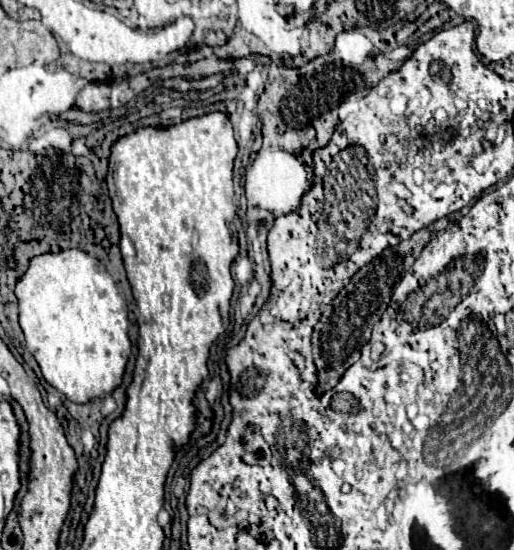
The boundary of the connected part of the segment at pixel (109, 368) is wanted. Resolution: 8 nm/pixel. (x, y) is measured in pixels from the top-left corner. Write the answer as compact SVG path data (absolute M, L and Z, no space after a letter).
M81 249L35 255L29 259L27 271L15 283L15 297L19 301L19 323L25 333L27 349L39 363L47 383L75 403L109 395L121 383L121 375L131 353L131 343L127 337L127 307L113 277L105 271L99 259Z

